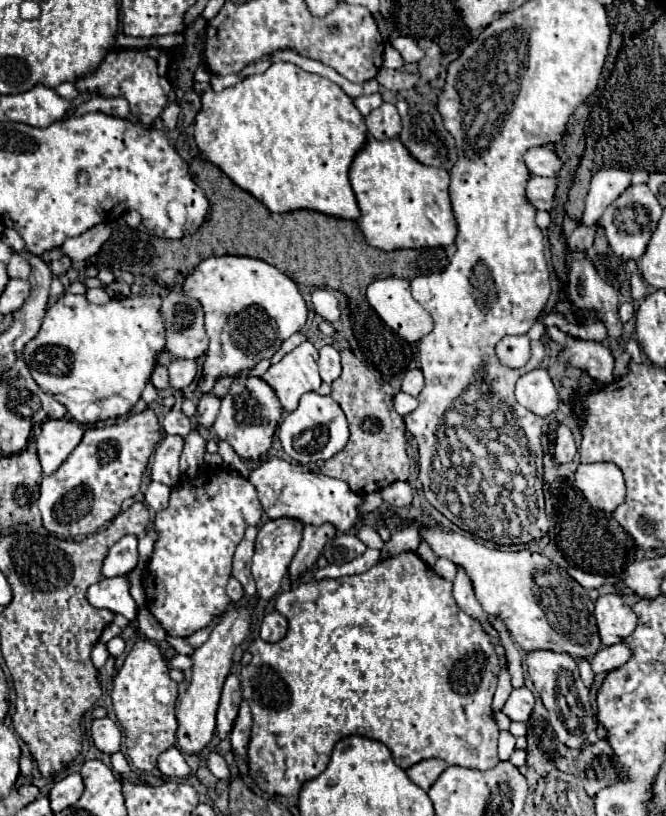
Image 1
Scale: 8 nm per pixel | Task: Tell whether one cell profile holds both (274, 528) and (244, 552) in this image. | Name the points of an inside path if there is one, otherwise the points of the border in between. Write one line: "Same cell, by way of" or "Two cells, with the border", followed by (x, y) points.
Two cells, with the border (256, 594), (256, 583), (250, 568), (250, 562), (253, 558), (255, 539), (257, 538), (258, 533), (258, 526)

